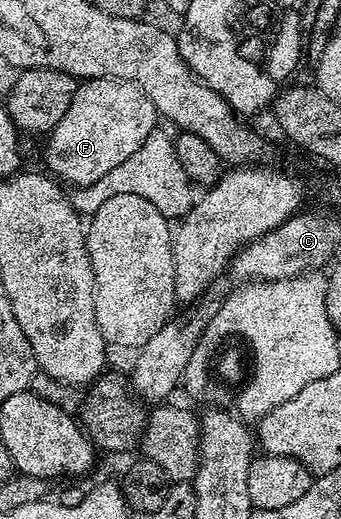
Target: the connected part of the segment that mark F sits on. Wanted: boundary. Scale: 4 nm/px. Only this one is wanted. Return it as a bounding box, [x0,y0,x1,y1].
[44,80,157,186]

